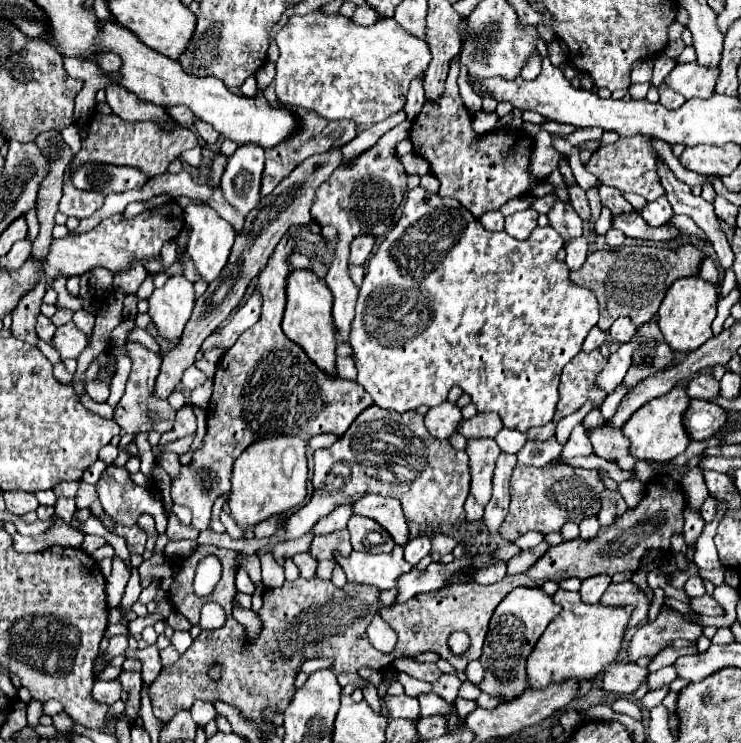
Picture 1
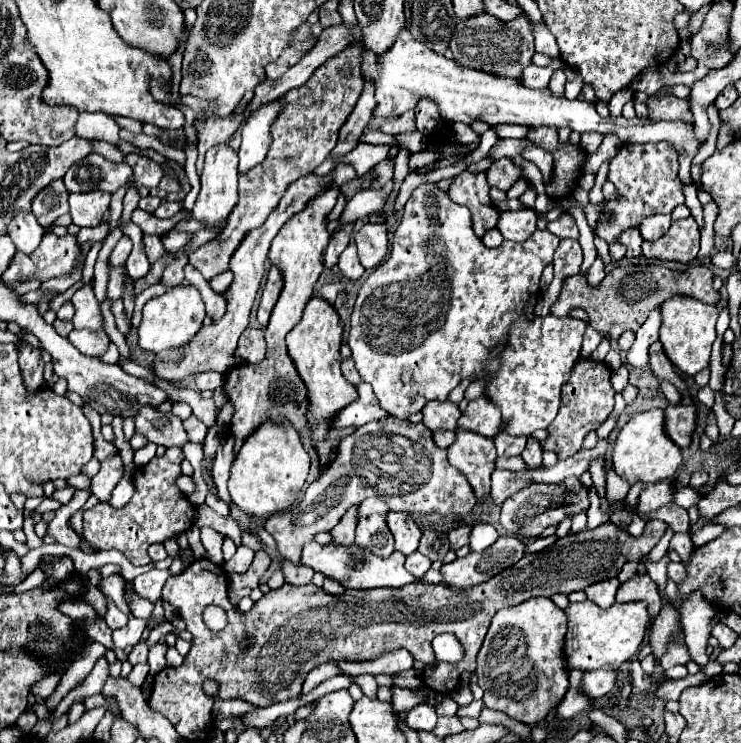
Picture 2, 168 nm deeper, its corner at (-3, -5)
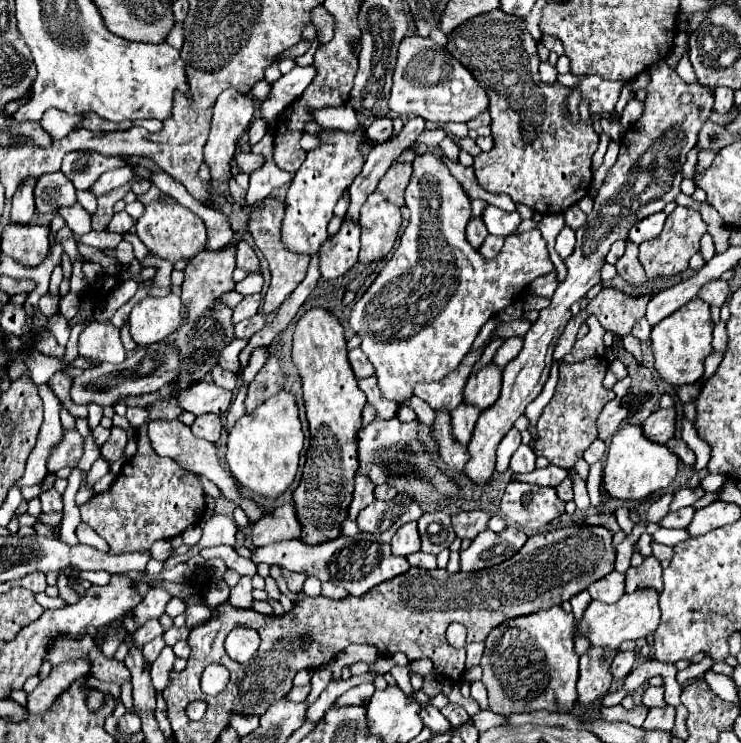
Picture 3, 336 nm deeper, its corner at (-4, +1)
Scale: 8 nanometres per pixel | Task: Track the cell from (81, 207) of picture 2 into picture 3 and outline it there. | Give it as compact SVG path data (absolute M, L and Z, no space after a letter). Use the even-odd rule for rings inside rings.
M125 165L125 167L121 167L121 169L107 171L105 175L101 175L89 191L91 191L95 197L99 197L100 195L109 193L109 191L115 189L115 187L125 185L131 177L133 177L133 173L131 173L129 165Z

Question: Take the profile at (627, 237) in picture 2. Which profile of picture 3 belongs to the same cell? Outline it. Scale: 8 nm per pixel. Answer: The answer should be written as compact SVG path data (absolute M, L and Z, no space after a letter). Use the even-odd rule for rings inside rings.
M627 239L627 249L625 249L625 255L617 261L617 273L627 279L629 283L643 283L645 281L645 271L639 263L639 245L637 243L631 243Z

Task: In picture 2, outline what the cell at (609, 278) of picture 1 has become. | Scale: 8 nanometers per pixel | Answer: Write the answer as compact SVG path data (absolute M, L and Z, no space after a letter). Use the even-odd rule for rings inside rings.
M624 265L624 267L612 269L604 277L602 285L592 289L586 285L586 275L580 273L580 275L566 279L560 297L550 307L550 313L564 317L574 307L580 307L590 315L592 325L600 333L610 333L612 343L616 343L616 339L624 331L636 331L646 321L650 309L662 305L670 297L686 295L686 297L698 299L708 305L718 305L720 293L712 289L712 279L714 279L714 273L704 265L694 265L686 273L674 273L662 265L642 265L642 267L640 265Z

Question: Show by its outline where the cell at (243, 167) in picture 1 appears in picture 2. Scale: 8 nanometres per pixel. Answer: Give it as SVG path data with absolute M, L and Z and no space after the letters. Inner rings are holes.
M276 99L252 111L252 115L246 119L242 127L242 145L238 151L240 173L246 173L248 169L264 161L272 141L270 125L282 113L282 109L284 109L282 99Z

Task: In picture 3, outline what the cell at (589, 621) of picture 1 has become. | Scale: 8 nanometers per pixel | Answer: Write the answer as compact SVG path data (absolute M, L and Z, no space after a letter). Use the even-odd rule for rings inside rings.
M639 589L635 593L625 593L615 605L605 605L601 601L591 601L577 623L577 633L587 637L595 647L619 649L625 639L641 639L659 627L659 593L653 589Z

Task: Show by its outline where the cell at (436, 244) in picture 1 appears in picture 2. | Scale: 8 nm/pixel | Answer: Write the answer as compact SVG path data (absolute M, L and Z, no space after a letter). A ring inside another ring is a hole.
M424 183L420 187L414 189L412 197L408 199L406 207L404 207L404 217L394 233L394 241L392 241L392 251L390 257L380 263L370 275L368 279L362 283L356 303L354 303L354 311L352 311L352 321L350 321L350 337L348 337L348 345L352 349L352 357L356 361L356 369L362 375L362 379L366 383L372 385L380 407L388 413L394 415L398 419L408 419L412 413L422 411L422 405L430 399L438 399L444 401L448 397L448 393L456 387L456 383L460 383L464 377L478 377L484 379L488 375L494 375L492 381L486 387L486 395L494 401L494 405L498 405L502 409L502 421L506 423L506 433L510 435L524 435L530 437L536 429L546 429L556 413L558 413L558 405L560 405L560 387L570 379L570 371L574 367L574 363L580 359L580 347L582 347L582 333L586 329L584 321L572 319L572 317L554 317L554 315L546 315L546 317L536 317L534 315L534 305L538 301L538 293L540 293L540 275L544 271L544 267L548 263L552 263L552 255L558 247L560 239L550 233L550 231L534 231L526 241L522 243L512 243L512 241L504 241L500 247L496 249L486 249L482 245L482 241L478 237L474 237L472 231L472 221L470 221L470 211L458 203L454 203L446 191L440 191L434 183ZM428 207L432 207L434 213L434 223L428 217ZM432 273L432 277L430 277ZM510 313L514 313L514 317L510 317ZM396 317L396 325L388 325L392 319Z

